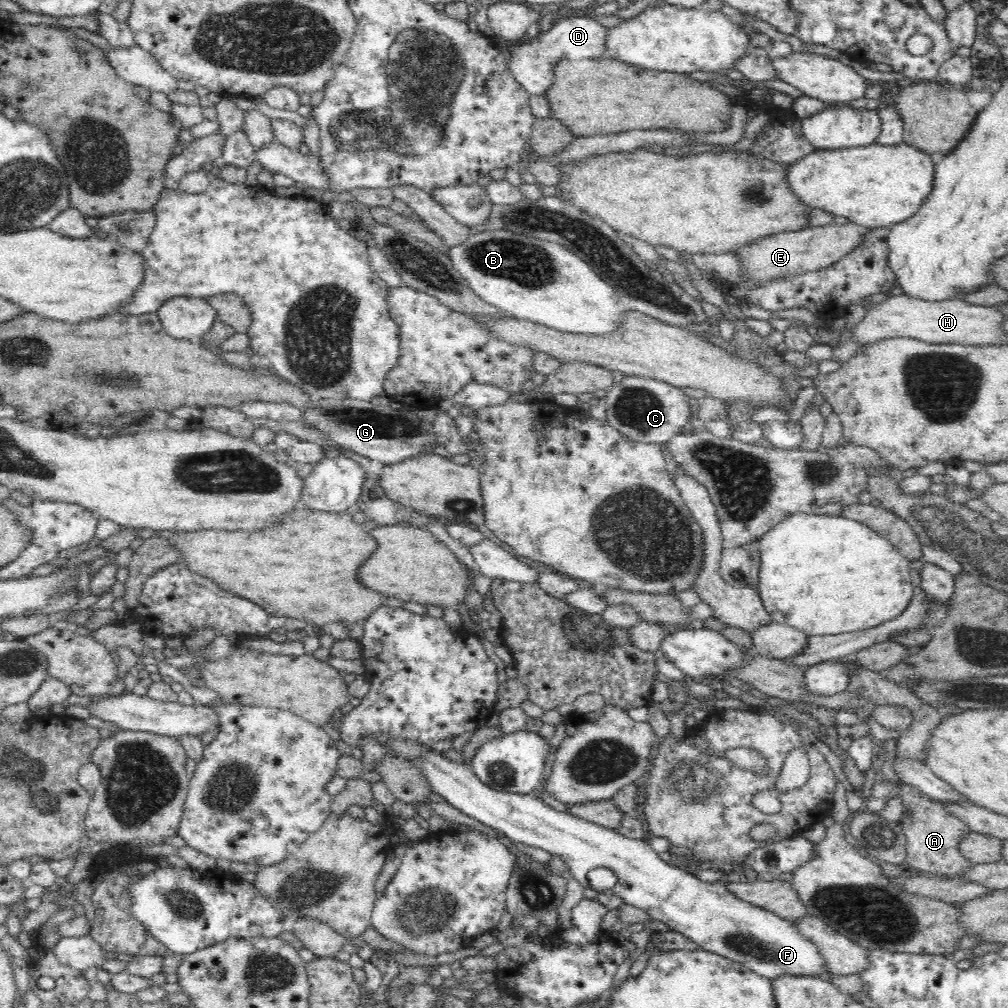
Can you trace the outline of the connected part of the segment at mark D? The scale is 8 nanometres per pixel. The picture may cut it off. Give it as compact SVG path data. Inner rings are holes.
M581 13L568 14L557 18L554 26L544 34L532 38L529 43L509 44L506 56L508 67L515 75L516 81L530 93L536 96L544 96L550 92L556 80L556 66L562 60L584 60L584 58L596 58L596 60L608 59L609 30L594 20Z

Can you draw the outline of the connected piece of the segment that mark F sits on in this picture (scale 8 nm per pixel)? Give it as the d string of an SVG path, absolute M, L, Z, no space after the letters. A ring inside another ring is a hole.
M401 738L390 740L386 745L390 745L390 749L396 751L397 757L407 758L407 760L422 767L422 771L428 775L430 785L434 787L434 792L441 795L454 808L478 820L485 826L504 832L514 843L524 843L542 848L552 855L559 856L566 866L572 869L572 876L584 887L590 887L588 872L602 867L611 870L616 875L617 881L610 892L623 898L624 903L637 906L645 910L655 920L668 924L672 930L692 939L692 942L699 944L700 948L707 950L708 953L739 963L744 966L744 969L750 970L760 977L768 978L768 981L778 981L782 977L816 978L816 976L828 976L831 973L829 962L827 962L823 952L820 951L820 947L812 939L800 933L795 921L785 919L782 915L776 914L776 911L753 905L751 902L738 898L725 885L717 882L704 882L691 873L685 872L679 866L674 866L672 862L664 862L646 841L625 837L617 831L580 818L572 812L562 812L530 793L512 794L494 790L486 786L472 768L452 762L443 753L436 752L432 748L423 748L415 742L403 742Z

